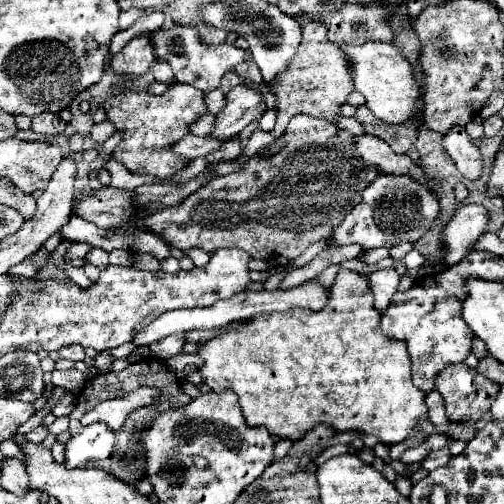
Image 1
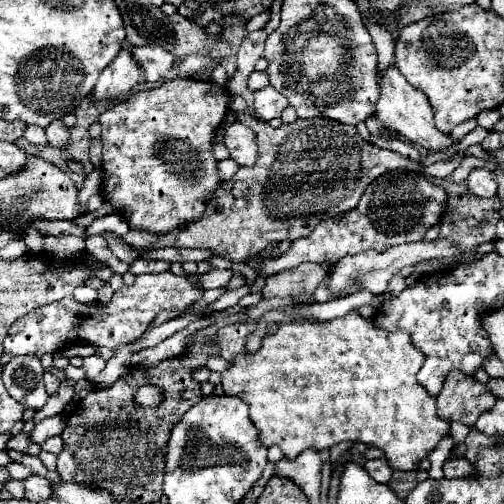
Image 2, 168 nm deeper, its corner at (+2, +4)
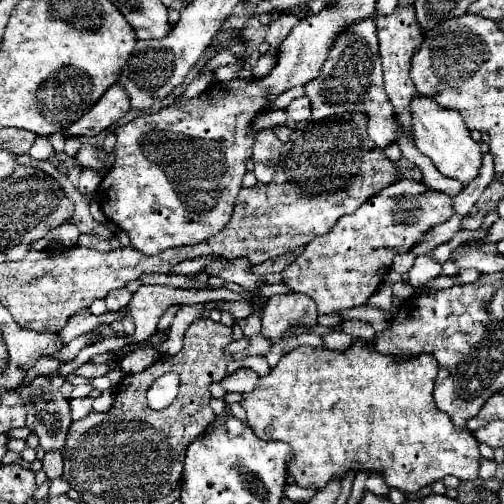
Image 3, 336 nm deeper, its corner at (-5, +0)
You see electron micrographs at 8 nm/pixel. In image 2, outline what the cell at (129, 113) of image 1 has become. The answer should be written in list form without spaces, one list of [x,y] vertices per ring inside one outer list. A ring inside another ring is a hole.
[[[175,78],[153,90],[141,90],[129,100],[107,108],[99,122],[103,126],[103,198],[117,206],[131,228],[165,234],[201,216],[205,202],[219,186],[217,160],[211,156],[211,134],[223,122],[229,108],[229,94],[215,82]]]

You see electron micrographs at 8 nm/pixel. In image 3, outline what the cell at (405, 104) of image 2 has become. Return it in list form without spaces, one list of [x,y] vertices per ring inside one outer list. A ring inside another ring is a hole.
[[[432,98],[412,100],[412,138],[416,148],[434,162],[440,174],[448,178],[456,178],[464,186],[470,184],[480,174],[482,156],[484,156],[480,150],[480,144],[470,138],[470,130],[466,128],[460,114],[436,106]]]

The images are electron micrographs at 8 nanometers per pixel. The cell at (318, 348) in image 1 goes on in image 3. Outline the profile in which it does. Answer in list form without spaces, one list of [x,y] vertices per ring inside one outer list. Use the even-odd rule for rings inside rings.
[[[358,340],[350,350],[346,352],[334,352],[328,348],[310,348],[310,346],[298,346],[294,352],[286,354],[280,358],[278,366],[264,378],[260,378],[260,386],[250,392],[244,394],[244,410],[248,414],[248,424],[254,430],[254,434],[262,440],[280,440],[292,446],[294,450],[294,460],[290,466],[290,474],[294,476],[296,484],[302,488],[314,488],[314,490],[322,490],[332,478],[344,478],[344,474],[348,470],[354,472],[380,472],[386,480],[386,484],[390,488],[398,488],[400,492],[418,492],[424,486],[432,486],[438,480],[444,480],[446,476],[456,476],[460,480],[476,480],[478,478],[478,470],[480,470],[480,452],[478,452],[478,442],[476,438],[468,432],[468,430],[456,430],[452,426],[452,422],[448,422],[448,414],[444,414],[442,410],[436,408],[434,398],[432,398],[432,388],[434,388],[434,380],[438,374],[438,362],[428,356],[428,354],[420,354],[420,358],[388,358],[384,354],[378,354],[374,348],[370,348],[368,344],[364,344],[362,340]]]

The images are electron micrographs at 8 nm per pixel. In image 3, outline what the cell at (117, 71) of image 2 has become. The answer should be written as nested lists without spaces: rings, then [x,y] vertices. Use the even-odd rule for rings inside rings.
[[[116,82],[116,86],[112,86],[112,90],[108,90],[108,94],[104,94],[104,98],[100,98],[100,102],[96,102],[96,106],[92,106],[88,114],[84,114],[84,118],[64,128],[62,134],[96,136],[102,130],[116,124],[126,112],[128,112],[128,96],[124,94],[124,88],[120,86],[120,82]]]

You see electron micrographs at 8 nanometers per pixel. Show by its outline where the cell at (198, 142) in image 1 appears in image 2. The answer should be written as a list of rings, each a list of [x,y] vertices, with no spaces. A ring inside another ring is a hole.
[[[233,122],[223,130],[223,144],[239,166],[251,166],[253,160],[257,160],[255,136],[241,122]]]

